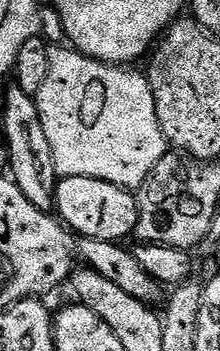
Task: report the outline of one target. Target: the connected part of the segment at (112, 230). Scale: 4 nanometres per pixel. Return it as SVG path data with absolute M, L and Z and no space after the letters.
M69 176L58 183L55 204L56 207L61 207L60 219L82 237L91 236L89 238L92 241L124 241L124 236L132 237L137 231L137 223L141 217L138 197L130 189L122 188L108 178L97 176Z

